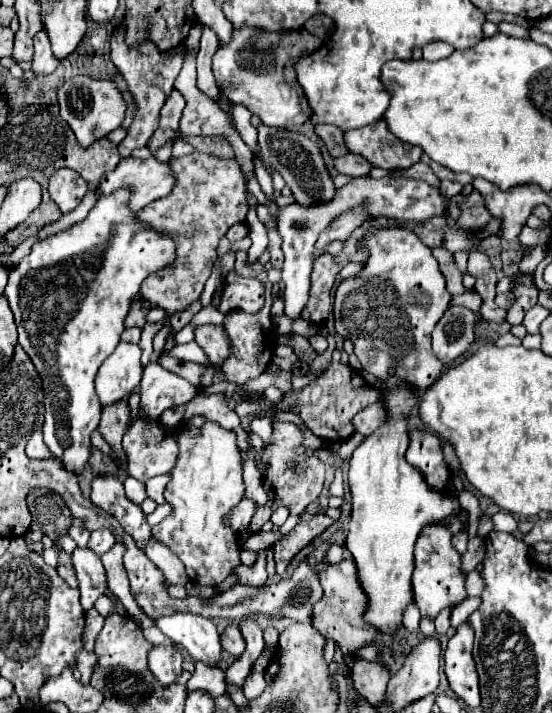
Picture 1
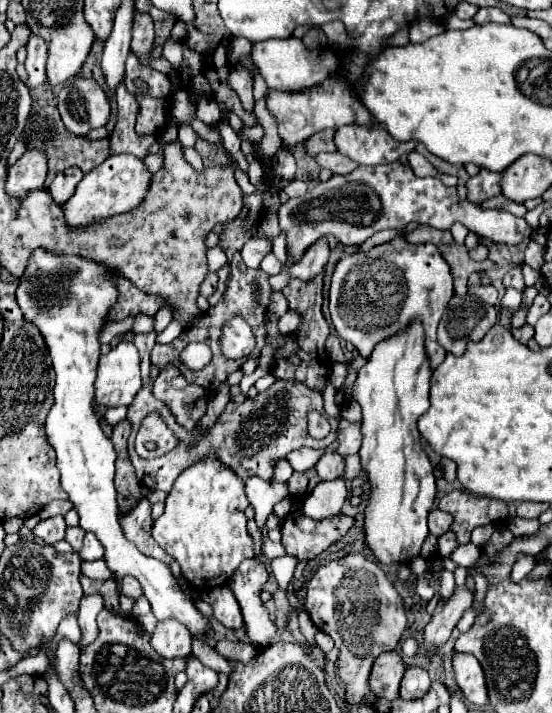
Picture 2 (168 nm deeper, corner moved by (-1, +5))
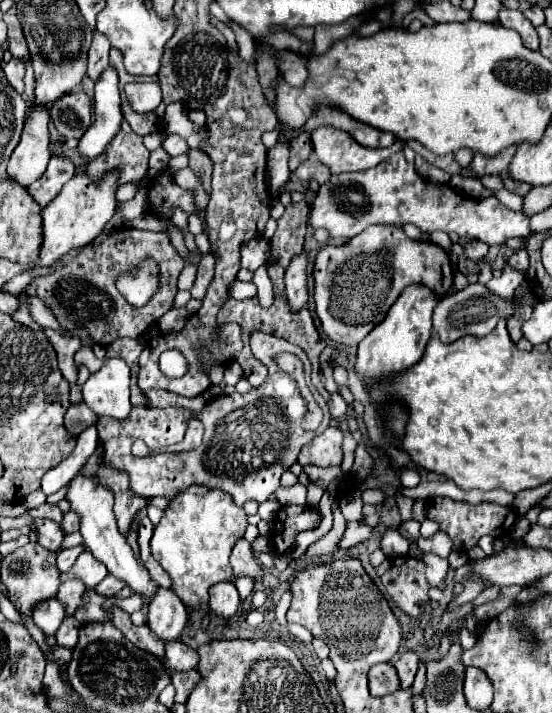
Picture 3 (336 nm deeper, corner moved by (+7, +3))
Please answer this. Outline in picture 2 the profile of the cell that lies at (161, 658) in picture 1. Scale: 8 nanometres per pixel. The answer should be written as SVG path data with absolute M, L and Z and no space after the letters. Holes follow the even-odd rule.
M173 619L163 621L157 623L151 635L151 647L165 659L185 659L191 655L191 635L187 635L183 623L175 623Z

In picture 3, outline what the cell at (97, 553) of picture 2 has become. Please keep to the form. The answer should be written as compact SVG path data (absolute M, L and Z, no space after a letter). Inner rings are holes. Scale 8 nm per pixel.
M79 545L79 547L69 547L69 549L57 551L57 569L59 569L61 573L69 571L71 565L75 563L75 559L77 559L77 555L79 555L81 551L83 551L81 545Z

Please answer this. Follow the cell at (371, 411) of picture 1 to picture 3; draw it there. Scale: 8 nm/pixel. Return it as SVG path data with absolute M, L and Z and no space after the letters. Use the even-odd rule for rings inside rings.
M327 427L321 435L317 435L311 443L307 443L299 453L299 465L317 465L317 467L333 467L343 461L343 433L339 429Z

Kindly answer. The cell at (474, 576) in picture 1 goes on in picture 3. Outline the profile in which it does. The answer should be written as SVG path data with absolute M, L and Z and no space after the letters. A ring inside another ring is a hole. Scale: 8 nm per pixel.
M423 553L421 561L425 563L425 575L427 575L429 585L431 587L439 587L441 581L445 579L445 575L447 575L447 569L449 569L447 559L437 557L435 553Z

